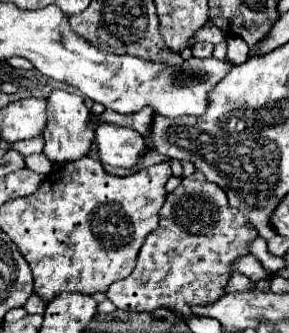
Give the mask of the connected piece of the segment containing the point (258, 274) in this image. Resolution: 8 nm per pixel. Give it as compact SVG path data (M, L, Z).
M252 253L236 259L236 261L232 263L232 271L238 271L238 273L242 273L242 275L254 279L254 281L268 279L268 271L260 265L260 261L258 261Z

